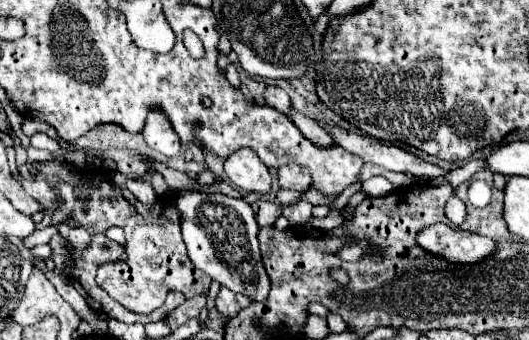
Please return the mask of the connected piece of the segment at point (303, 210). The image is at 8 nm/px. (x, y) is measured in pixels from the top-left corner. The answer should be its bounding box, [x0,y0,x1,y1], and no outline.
[283,200,311,226]

